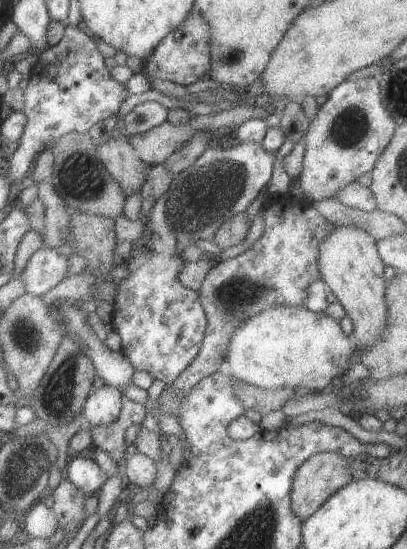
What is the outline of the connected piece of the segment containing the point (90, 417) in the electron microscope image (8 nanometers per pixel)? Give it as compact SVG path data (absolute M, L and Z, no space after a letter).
M103 384L99 389L87 398L85 407L83 410L84 420L88 420L92 426L108 426L112 422L117 421L121 416L123 406L125 404L125 397L116 386L110 386L109 384Z

